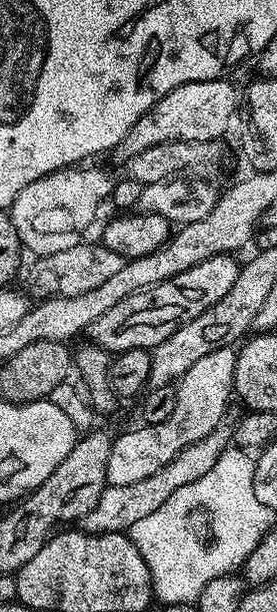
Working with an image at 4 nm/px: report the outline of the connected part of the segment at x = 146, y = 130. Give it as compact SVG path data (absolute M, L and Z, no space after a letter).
M222 77L214 80L191 82L190 84L182 84L164 95L162 100L158 100L158 104L151 106L140 117L138 124L134 124L134 128L130 128L128 135L120 141L118 154L121 154L121 159L127 160L132 158L138 152L142 152L154 144L166 144L167 142L213 142L223 139L224 129L232 122L232 113L235 110L237 113L238 110L238 90L236 94L235 88L228 81L227 77Z

